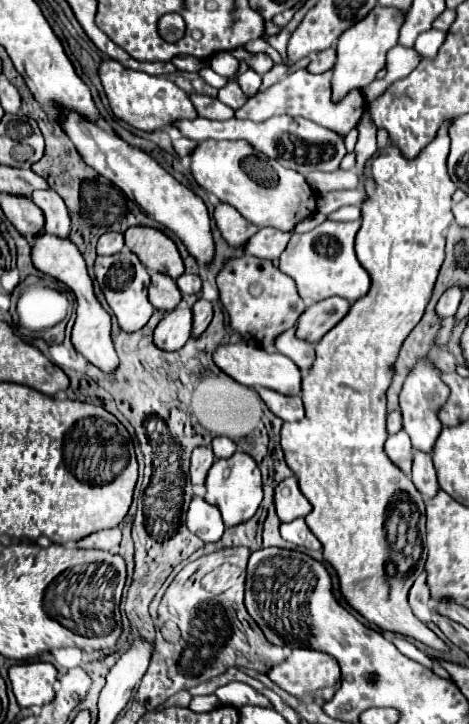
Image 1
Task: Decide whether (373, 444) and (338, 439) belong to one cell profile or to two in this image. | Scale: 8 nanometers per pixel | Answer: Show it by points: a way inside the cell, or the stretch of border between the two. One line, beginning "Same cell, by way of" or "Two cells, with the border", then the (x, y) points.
Same cell, by way of (356, 441)

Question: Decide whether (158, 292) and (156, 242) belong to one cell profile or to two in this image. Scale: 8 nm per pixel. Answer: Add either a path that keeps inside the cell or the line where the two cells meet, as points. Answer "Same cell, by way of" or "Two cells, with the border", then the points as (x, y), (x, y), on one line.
Two cells, with the border (151, 272), (164, 273), (165, 275), (169, 275), (171, 279), (176, 280)

